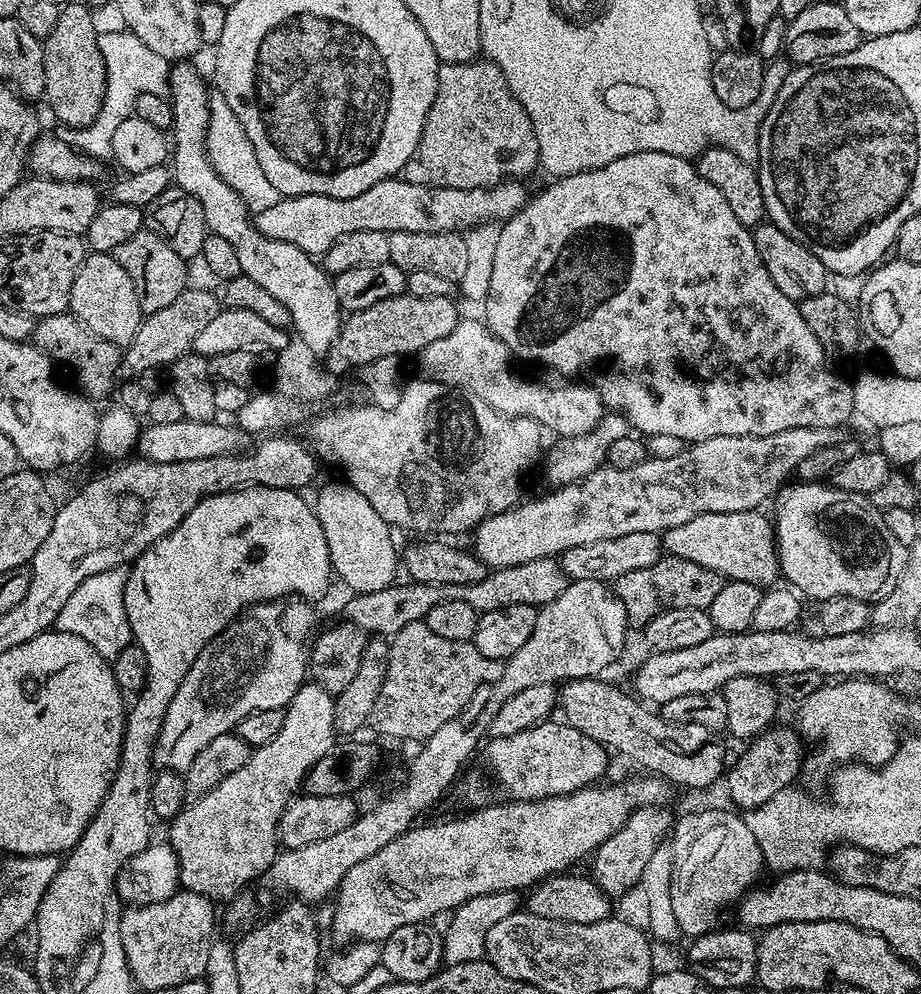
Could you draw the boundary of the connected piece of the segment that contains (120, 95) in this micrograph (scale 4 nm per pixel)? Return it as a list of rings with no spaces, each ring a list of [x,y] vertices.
[[[127,30],[118,34],[102,34],[98,36],[98,50],[102,50],[102,62],[106,62],[106,94],[102,102],[102,110],[98,110],[98,118],[85,128],[64,128],[62,138],[71,148],[86,153],[88,156],[105,158],[113,155],[114,141],[118,129],[127,116],[133,115],[134,102],[142,94],[158,94],[167,97],[170,89],[168,74],[170,61],[162,58],[162,54],[154,54],[142,38]]]

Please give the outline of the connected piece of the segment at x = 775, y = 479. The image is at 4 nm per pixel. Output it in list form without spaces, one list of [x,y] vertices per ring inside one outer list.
[[[798,426],[798,430],[781,430],[779,434],[765,436],[719,436],[698,440],[684,447],[682,454],[674,454],[674,458],[649,458],[638,466],[630,466],[630,470],[605,466],[575,484],[553,487],[549,496],[540,496],[537,500],[525,499],[509,511],[493,512],[474,529],[474,552],[489,569],[505,568],[534,562],[534,558],[555,557],[586,542],[602,542],[602,538],[622,538],[622,534],[643,532],[663,534],[674,526],[682,526],[682,522],[690,522],[690,518],[698,518],[698,514],[755,512],[764,506],[760,504],[767,500],[769,503],[789,483],[802,458],[814,454],[814,450],[822,450],[822,446],[837,444],[840,439],[840,428]]]

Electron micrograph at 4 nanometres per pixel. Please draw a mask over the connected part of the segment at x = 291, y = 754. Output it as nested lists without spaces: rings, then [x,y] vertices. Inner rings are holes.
[[[305,682],[300,685],[300,689],[294,694],[294,698],[288,704],[288,707],[283,709],[284,721],[278,730],[278,734],[274,734],[274,738],[270,738],[270,742],[266,742],[261,748],[251,749],[246,766],[242,766],[239,770],[234,770],[234,774],[230,774],[230,778],[222,778],[222,782],[218,782],[218,786],[214,786],[214,790],[210,790],[205,796],[197,796],[187,806],[185,806],[179,814],[167,825],[168,836],[167,843],[172,845],[172,850],[178,858],[178,866],[180,867],[180,888],[186,892],[193,892],[199,896],[205,896],[207,900],[213,902],[231,902],[245,891],[244,888],[251,880],[256,880],[267,873],[268,867],[274,862],[278,851],[278,833],[280,831],[280,818],[282,810],[293,796],[301,791],[304,783],[304,776],[318,762],[318,758],[325,756],[331,750],[338,740],[338,733],[334,726],[334,696],[333,693],[327,692],[321,684],[315,682]]]

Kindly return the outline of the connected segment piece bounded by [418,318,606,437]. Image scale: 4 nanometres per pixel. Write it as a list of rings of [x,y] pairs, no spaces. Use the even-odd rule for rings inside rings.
[[[461,319],[454,330],[446,338],[438,338],[438,342],[430,342],[418,354],[420,360],[419,375],[426,380],[442,382],[451,388],[462,388],[486,402],[494,410],[498,410],[504,416],[525,416],[536,421],[541,429],[556,432],[557,437],[561,436],[585,436],[604,417],[606,411],[604,404],[600,401],[600,395],[596,389],[587,382],[556,382],[560,384],[539,384],[536,380],[527,380],[526,377],[516,377],[512,369],[514,357],[512,351],[506,347],[498,337],[488,329],[483,319],[468,320]]]

